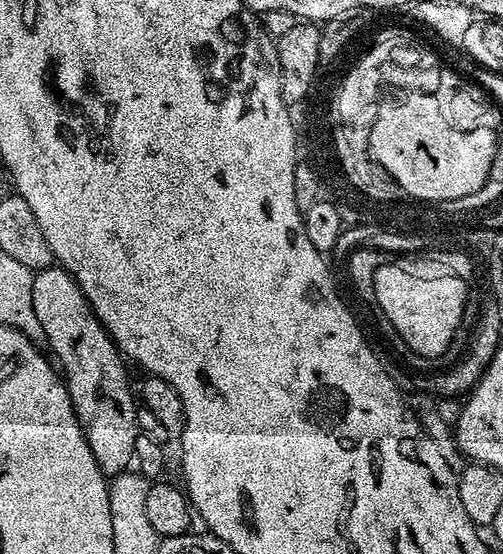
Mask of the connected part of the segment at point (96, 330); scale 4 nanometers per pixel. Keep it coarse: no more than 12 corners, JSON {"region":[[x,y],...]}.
{"region":[[66,269],[31,303],[106,475],[134,464],[126,358]]}

